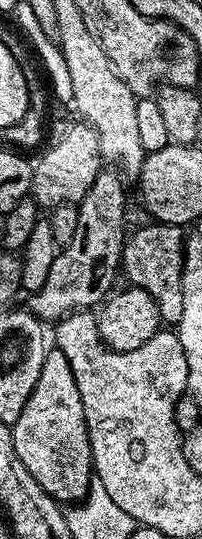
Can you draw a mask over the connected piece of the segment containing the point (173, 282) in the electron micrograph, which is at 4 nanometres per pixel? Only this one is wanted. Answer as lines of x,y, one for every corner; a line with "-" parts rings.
152,221
151,226
143,226
123,244
122,273
136,290
149,292
159,309
159,317
164,323
177,324
181,320
183,307
183,251
185,230
182,226
166,226
164,222

